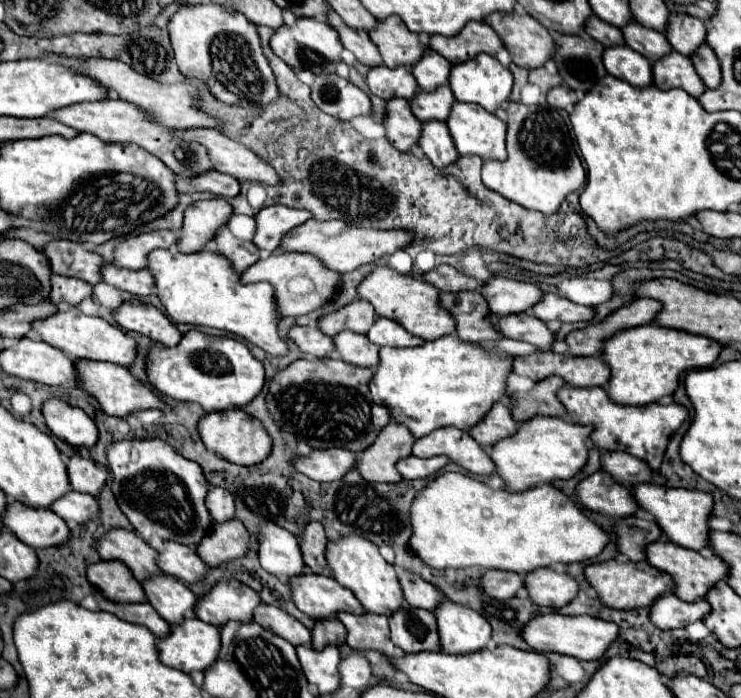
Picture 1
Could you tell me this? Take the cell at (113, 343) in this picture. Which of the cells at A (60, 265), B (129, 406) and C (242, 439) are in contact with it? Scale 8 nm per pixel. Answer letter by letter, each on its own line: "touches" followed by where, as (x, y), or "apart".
A: apart
B: touches (103, 361)
C: apart

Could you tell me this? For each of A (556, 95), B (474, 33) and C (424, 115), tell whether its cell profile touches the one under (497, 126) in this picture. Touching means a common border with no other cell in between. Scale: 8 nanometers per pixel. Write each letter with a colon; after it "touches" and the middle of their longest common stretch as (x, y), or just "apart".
A: apart
B: apart
C: touches (449, 112)

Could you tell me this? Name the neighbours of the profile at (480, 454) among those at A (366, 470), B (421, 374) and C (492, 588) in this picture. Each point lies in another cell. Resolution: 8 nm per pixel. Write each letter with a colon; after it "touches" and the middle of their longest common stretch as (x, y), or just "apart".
A: touches (412, 445)
B: touches (442, 427)
C: apart

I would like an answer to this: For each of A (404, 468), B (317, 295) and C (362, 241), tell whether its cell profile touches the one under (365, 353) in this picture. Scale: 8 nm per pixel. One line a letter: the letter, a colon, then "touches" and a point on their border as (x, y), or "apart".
A: apart
B: apart
C: apart

